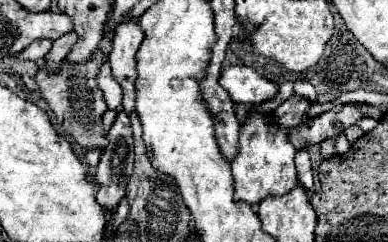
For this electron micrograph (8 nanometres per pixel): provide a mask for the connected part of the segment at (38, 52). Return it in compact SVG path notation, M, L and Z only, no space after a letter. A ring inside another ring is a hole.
M46 38L46 40L36 40L36 42L32 42L22 54L18 54L16 58L18 58L18 60L26 60L26 62L28 62L28 60L40 62L50 48L52 48L52 40L48 40L48 38Z

